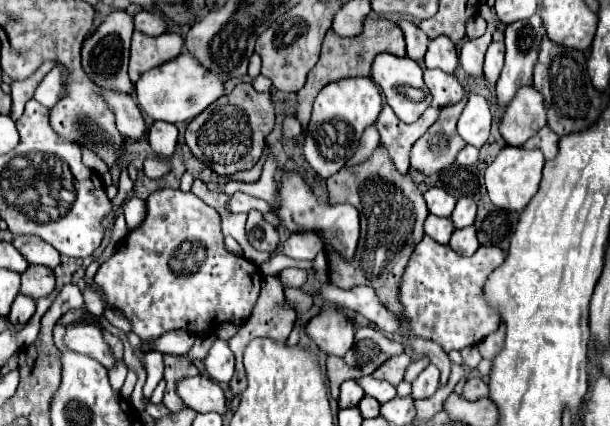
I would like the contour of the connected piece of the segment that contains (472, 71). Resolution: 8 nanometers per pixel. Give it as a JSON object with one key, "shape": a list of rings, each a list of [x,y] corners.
{"shape":[[[493,22],[488,23],[486,33],[478,39],[466,39],[462,43],[460,49],[460,65],[466,71],[468,77],[472,79],[480,79],[482,77],[482,61],[484,61],[484,53],[493,39],[493,33],[496,30]]]}

